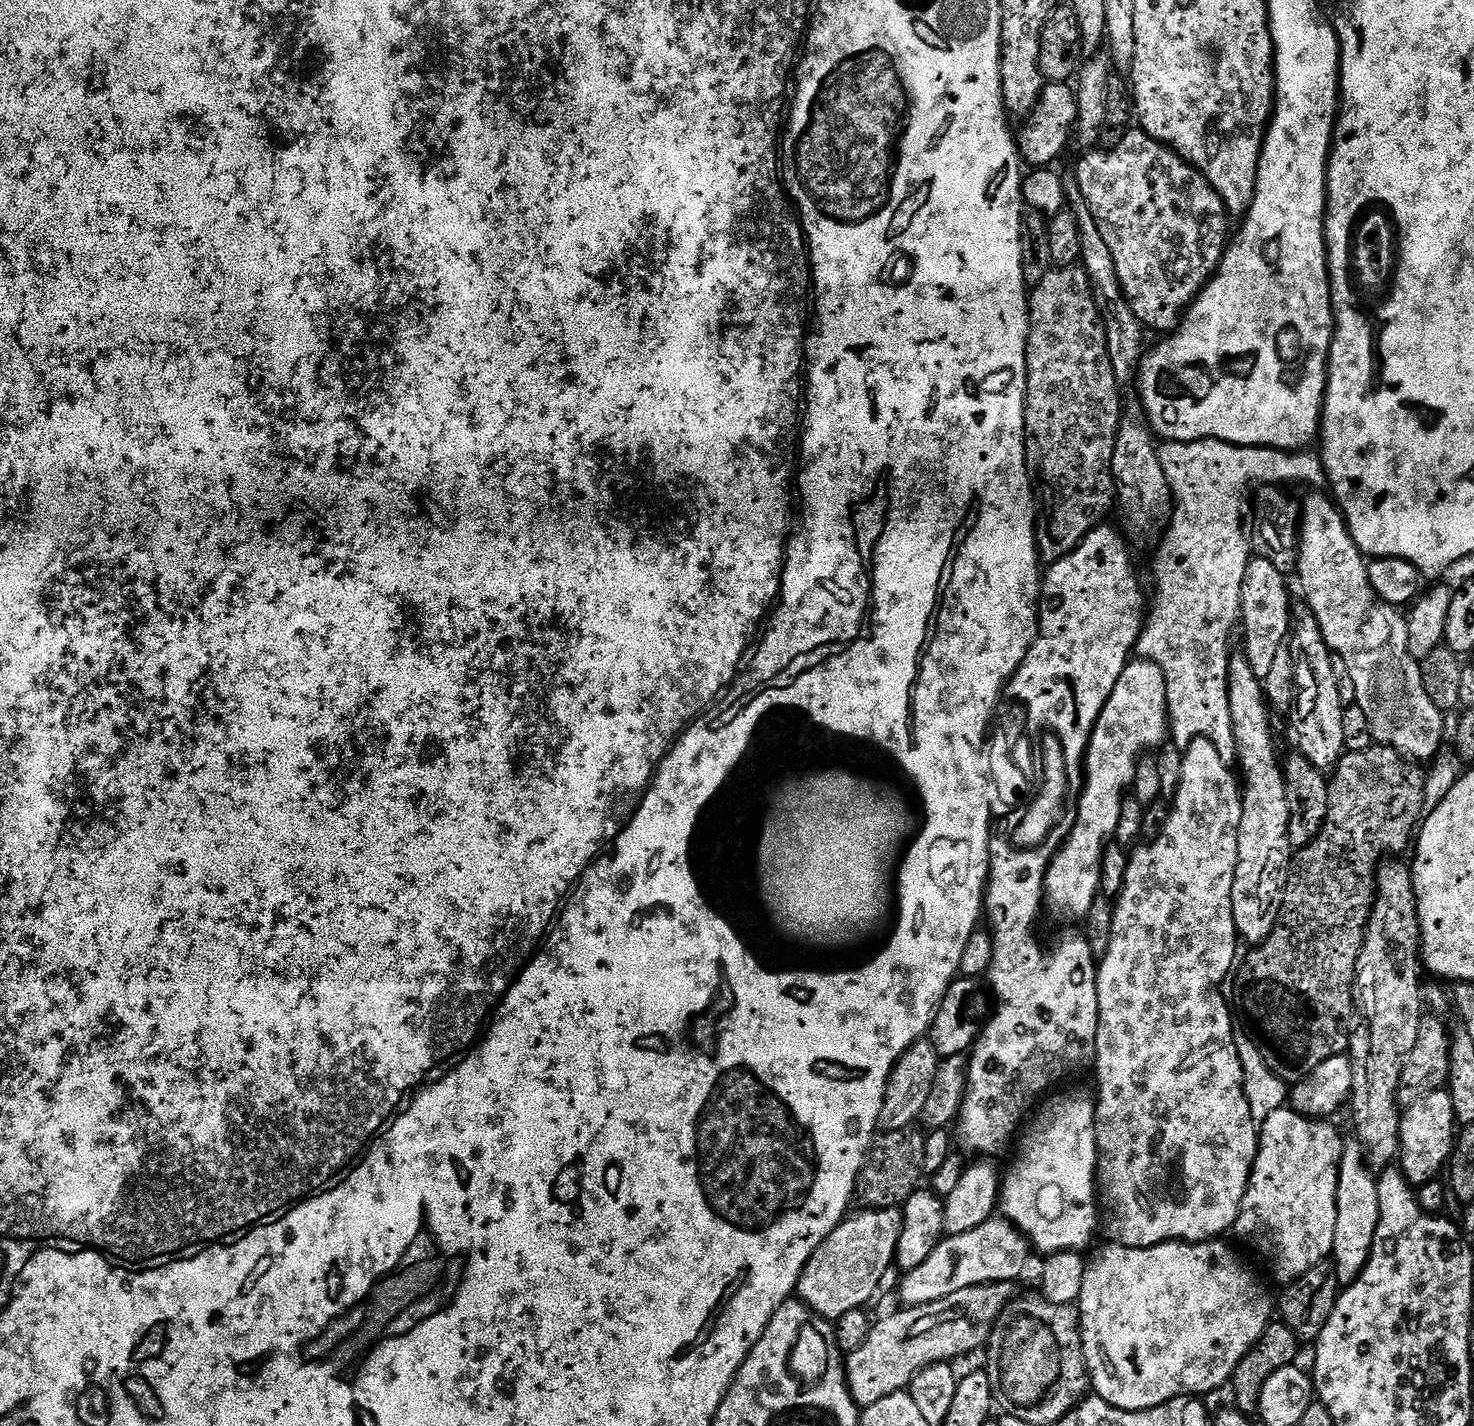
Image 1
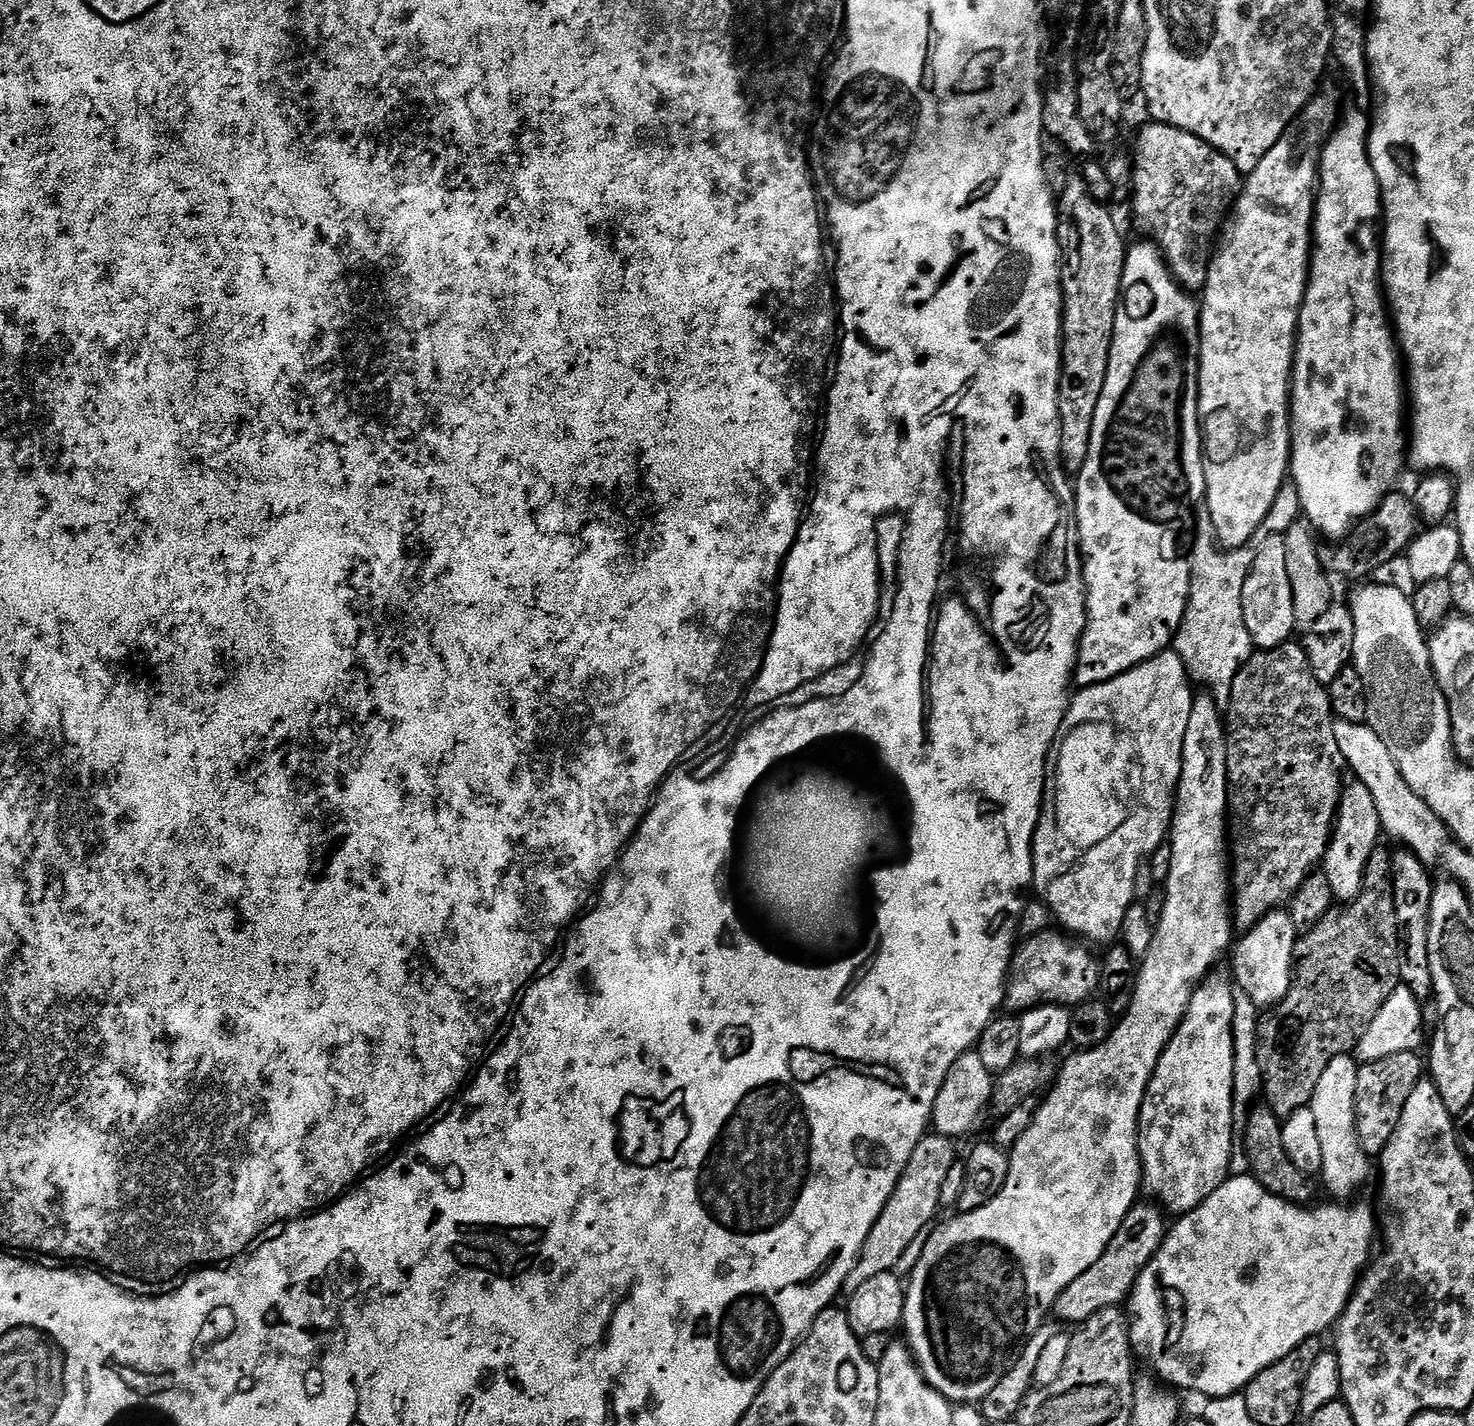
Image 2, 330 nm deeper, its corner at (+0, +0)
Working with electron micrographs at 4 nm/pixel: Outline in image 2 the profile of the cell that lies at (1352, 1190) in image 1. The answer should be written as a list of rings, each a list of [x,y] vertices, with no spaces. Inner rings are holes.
[[[1351,1055],[1339,1056],[1326,1066],[1322,1078],[1312,1095],[1311,1110],[1314,1114],[1314,1126],[1318,1132],[1318,1146],[1322,1148],[1322,1162],[1318,1169],[1324,1175],[1324,1184],[1328,1187],[1329,1197],[1344,1202],[1364,1184],[1368,1176],[1370,1158],[1360,1148],[1356,1138],[1356,1077],[1358,1064]]]

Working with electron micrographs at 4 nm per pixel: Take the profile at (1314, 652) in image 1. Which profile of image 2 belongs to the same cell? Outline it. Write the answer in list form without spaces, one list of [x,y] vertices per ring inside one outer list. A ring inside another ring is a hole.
[[[1359,782],[1345,783],[1340,794],[1340,804],[1336,808],[1336,822],[1332,825],[1332,841],[1324,855],[1322,871],[1326,874],[1326,882],[1330,882],[1333,897],[1340,902],[1351,902],[1358,898],[1364,889],[1364,875],[1370,858],[1378,851],[1376,844],[1382,837],[1380,815],[1374,806],[1374,798],[1366,786]]]

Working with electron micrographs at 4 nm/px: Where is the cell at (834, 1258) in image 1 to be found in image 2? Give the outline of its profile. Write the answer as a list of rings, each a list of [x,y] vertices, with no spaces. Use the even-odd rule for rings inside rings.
[[[935,1134],[925,1135],[924,1139],[918,1142],[902,1178],[896,1184],[894,1194],[888,1199],[888,1204],[884,1207],[878,1222],[874,1222],[862,1246],[858,1262],[848,1275],[846,1288],[849,1293],[856,1292],[858,1286],[870,1282],[870,1278],[878,1278],[878,1274],[893,1271],[910,1244],[915,1239],[923,1237],[929,1225],[937,1219],[935,1216],[940,1212],[942,1185],[950,1175],[950,1166],[958,1163],[956,1148],[952,1144],[955,1144],[953,1137]]]

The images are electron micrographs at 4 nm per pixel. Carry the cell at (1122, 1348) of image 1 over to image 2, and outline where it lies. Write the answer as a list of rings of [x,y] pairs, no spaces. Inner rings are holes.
[[[1251,1174],[1233,1175],[1225,1180],[1222,1187],[1214,1190],[1210,1198],[1206,1198],[1206,1202],[1202,1202],[1192,1212],[1181,1215],[1177,1219],[1180,1221],[1173,1228],[1171,1225],[1167,1229],[1162,1246],[1156,1251],[1154,1258],[1132,1288],[1132,1294],[1126,1301],[1126,1316],[1130,1321],[1128,1337],[1132,1343],[1133,1353],[1139,1359],[1141,1356],[1165,1385],[1173,1389],[1181,1388],[1184,1392],[1197,1392],[1198,1395],[1204,1396],[1203,1398],[1219,1398],[1237,1395],[1259,1372],[1272,1364],[1277,1364],[1294,1349],[1320,1338],[1316,1336],[1322,1335],[1327,1328],[1329,1331],[1344,1313],[1348,1299],[1352,1297],[1362,1273],[1373,1259],[1372,1239],[1378,1236],[1378,1216],[1376,1220],[1375,1214],[1366,1205],[1356,1204],[1353,1208],[1344,1208],[1348,1206],[1341,1206],[1336,1202],[1328,1203],[1332,1204],[1324,1204],[1321,1208],[1295,1206],[1265,1190]]]

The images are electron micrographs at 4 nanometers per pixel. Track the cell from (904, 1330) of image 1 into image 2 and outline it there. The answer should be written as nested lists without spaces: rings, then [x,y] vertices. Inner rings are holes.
[[[1140,1202],[1128,1211],[1122,1226],[1118,1226],[1118,1234],[1114,1234],[1102,1258],[1098,1258],[1098,1262],[1094,1262],[1094,1266],[1090,1266],[1086,1274],[1076,1278],[1056,1300],[1054,1316],[1072,1324],[1071,1326],[1079,1326],[1085,1324],[1094,1314],[1123,1305],[1127,1301],[1132,1288],[1162,1246],[1166,1235],[1165,1213],[1159,1207],[1151,1207]]]

